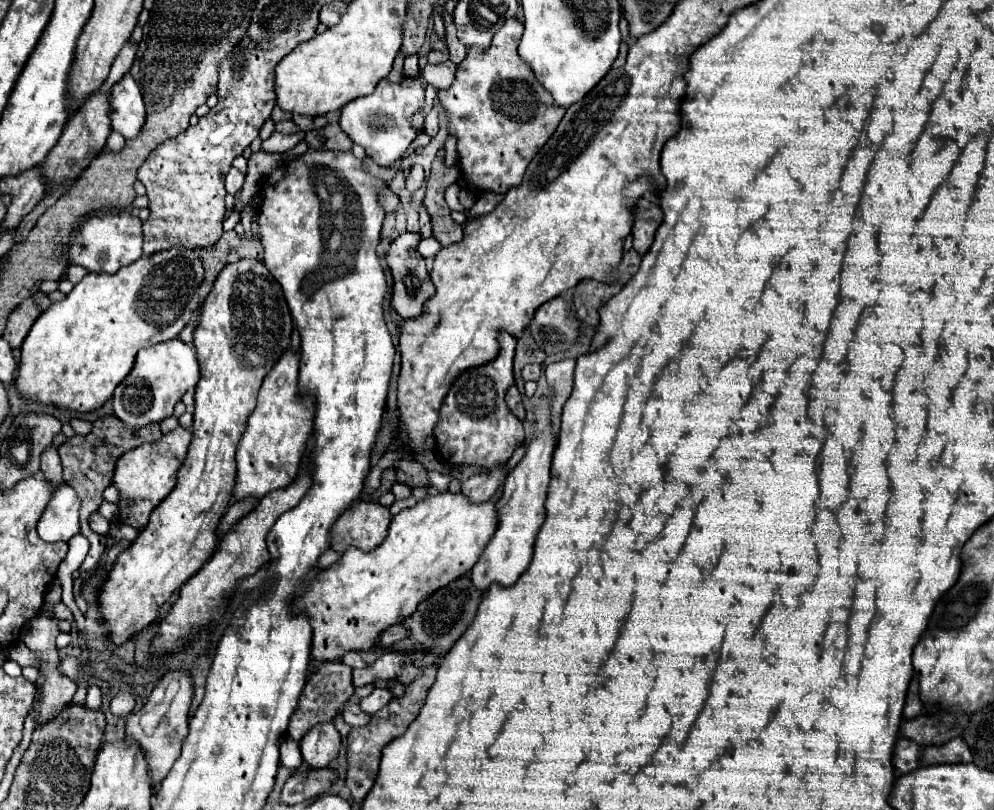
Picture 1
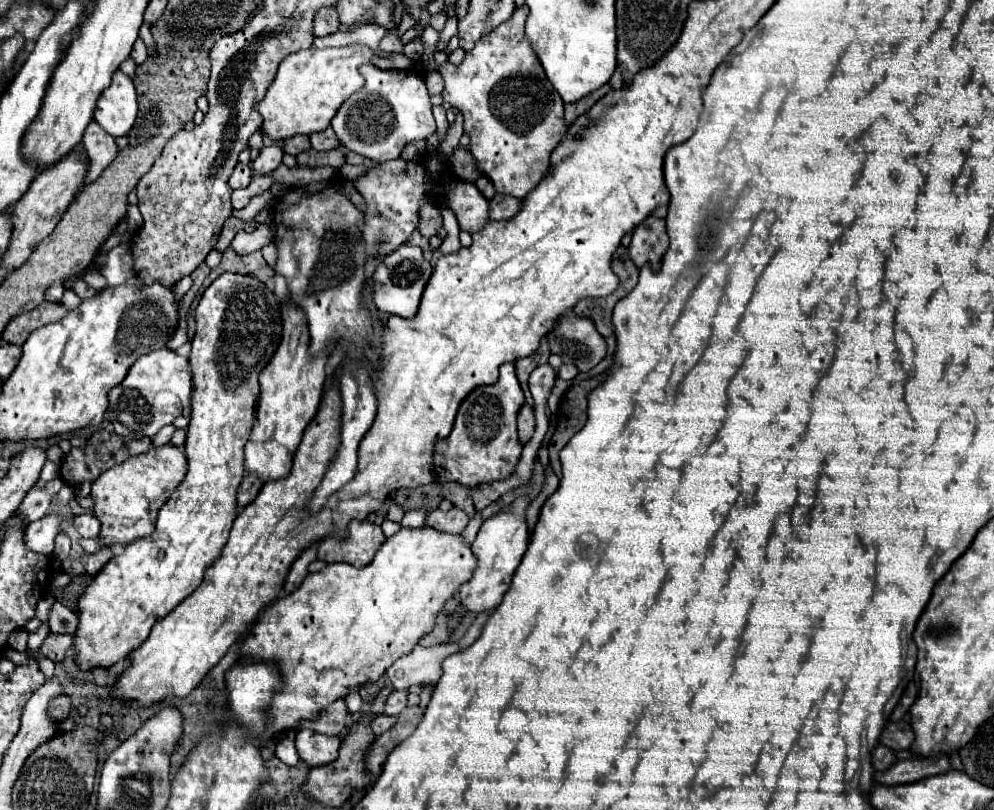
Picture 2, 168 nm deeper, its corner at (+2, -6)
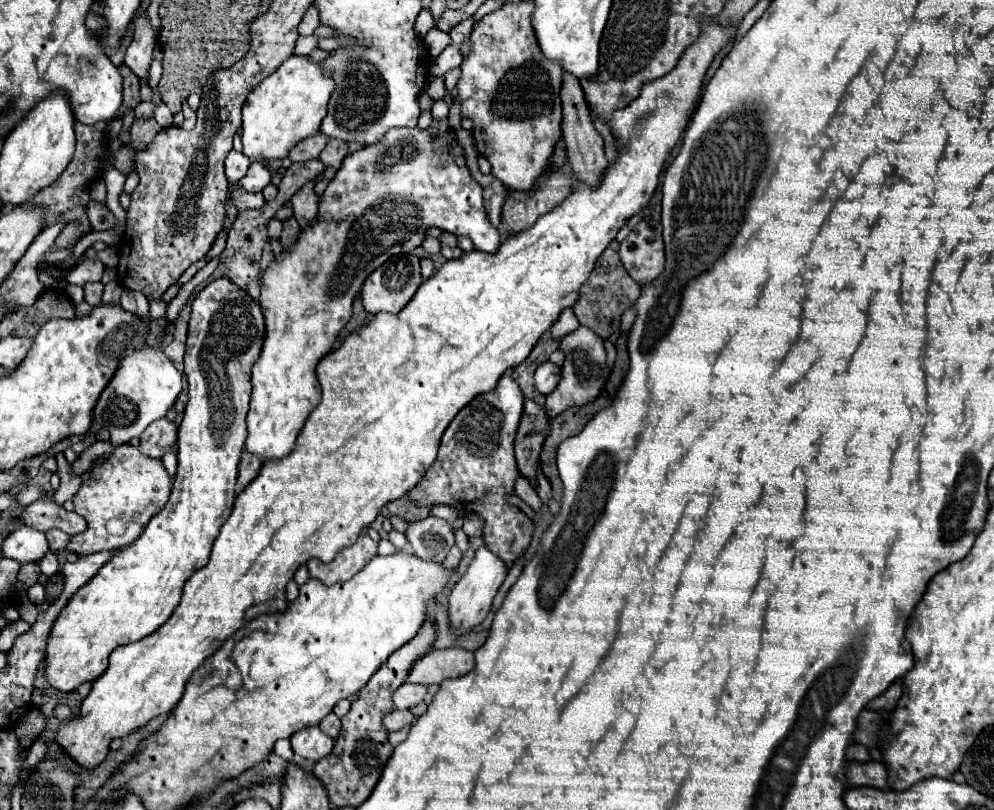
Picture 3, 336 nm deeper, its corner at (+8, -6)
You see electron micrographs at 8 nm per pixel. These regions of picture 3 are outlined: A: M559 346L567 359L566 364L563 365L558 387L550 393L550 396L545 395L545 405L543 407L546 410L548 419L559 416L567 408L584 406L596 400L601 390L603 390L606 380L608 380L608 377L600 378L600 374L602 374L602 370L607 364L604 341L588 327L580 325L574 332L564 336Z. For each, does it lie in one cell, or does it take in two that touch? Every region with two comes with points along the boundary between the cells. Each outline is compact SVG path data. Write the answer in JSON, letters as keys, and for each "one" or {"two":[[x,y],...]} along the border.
{"A":"one"}

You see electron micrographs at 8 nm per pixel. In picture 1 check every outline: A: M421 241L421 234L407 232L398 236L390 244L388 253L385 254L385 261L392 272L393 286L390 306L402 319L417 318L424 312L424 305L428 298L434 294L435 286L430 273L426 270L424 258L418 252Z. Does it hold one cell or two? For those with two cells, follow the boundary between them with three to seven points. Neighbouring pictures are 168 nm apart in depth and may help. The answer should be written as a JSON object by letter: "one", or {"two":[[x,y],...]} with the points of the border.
{"A":"one"}

